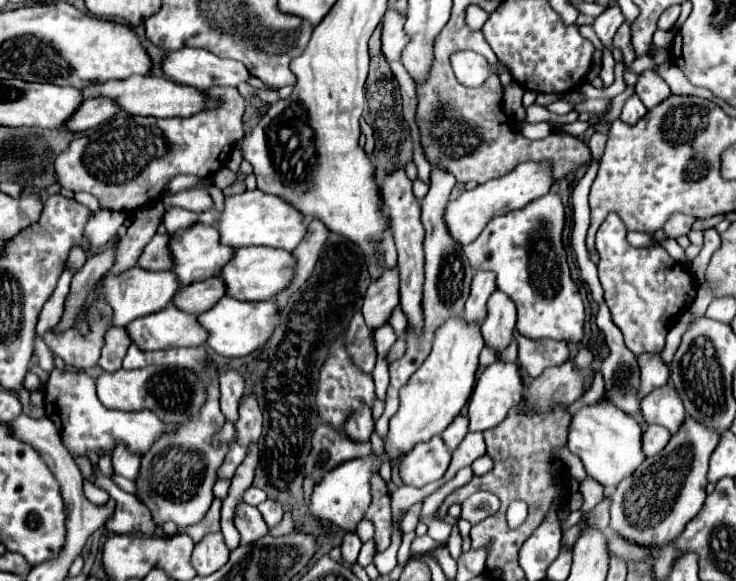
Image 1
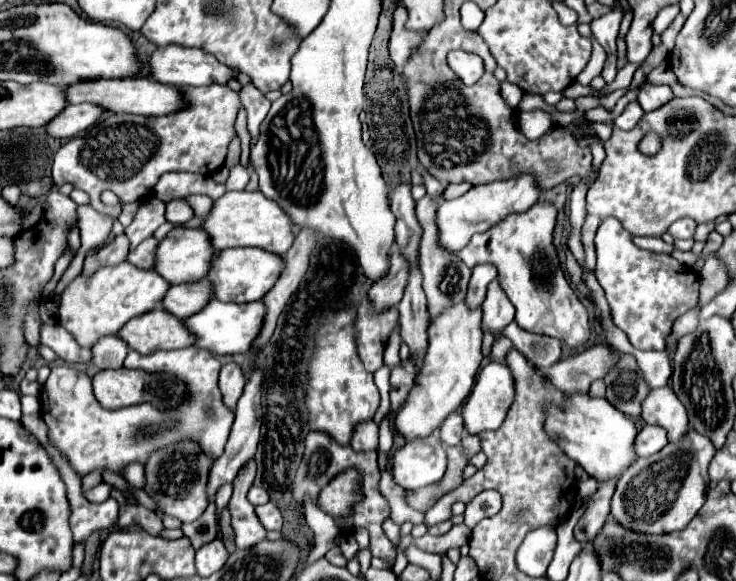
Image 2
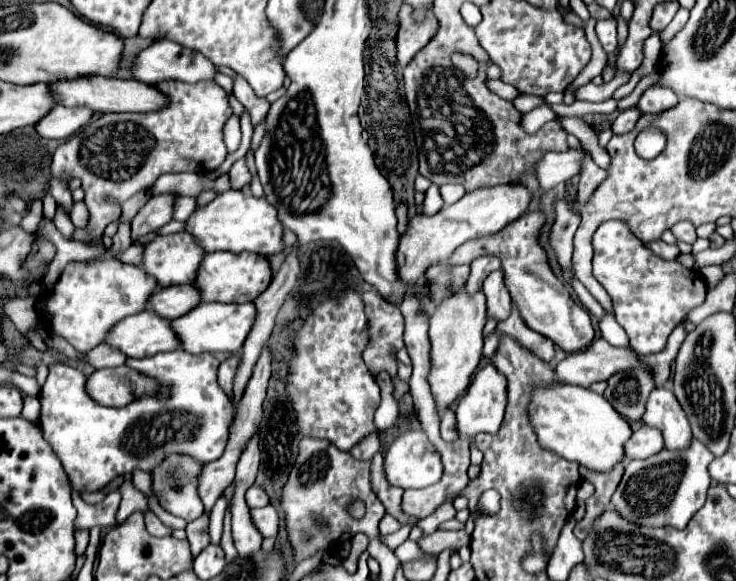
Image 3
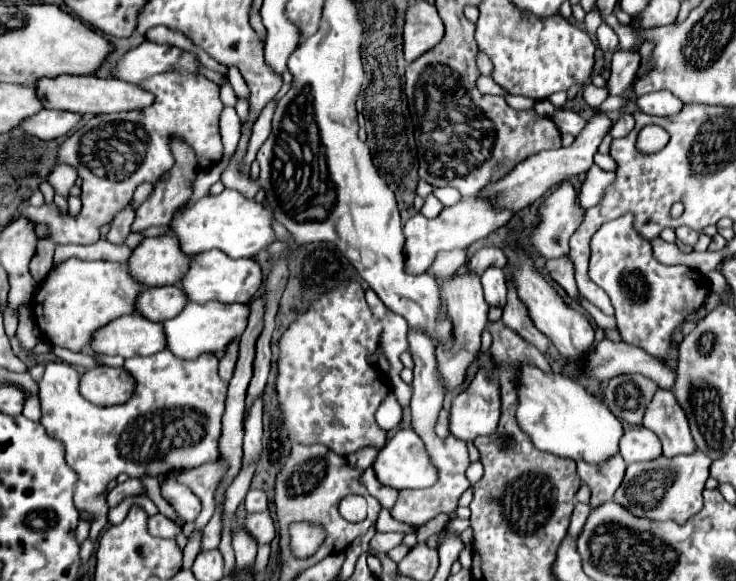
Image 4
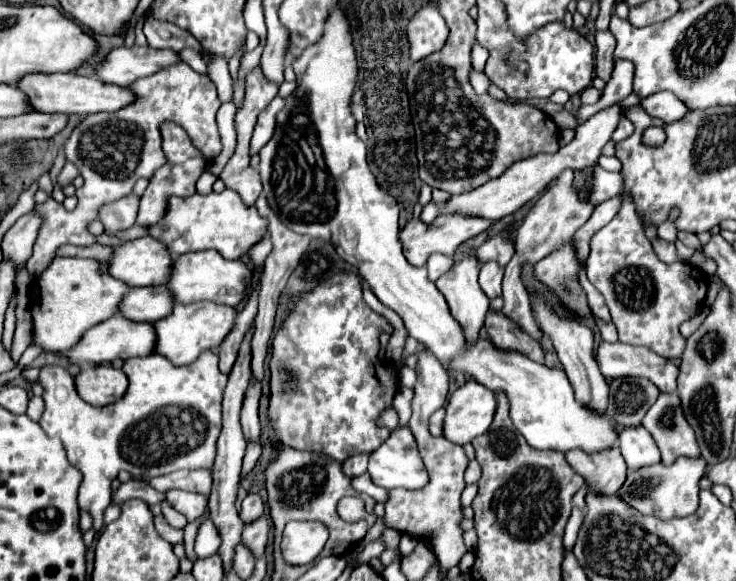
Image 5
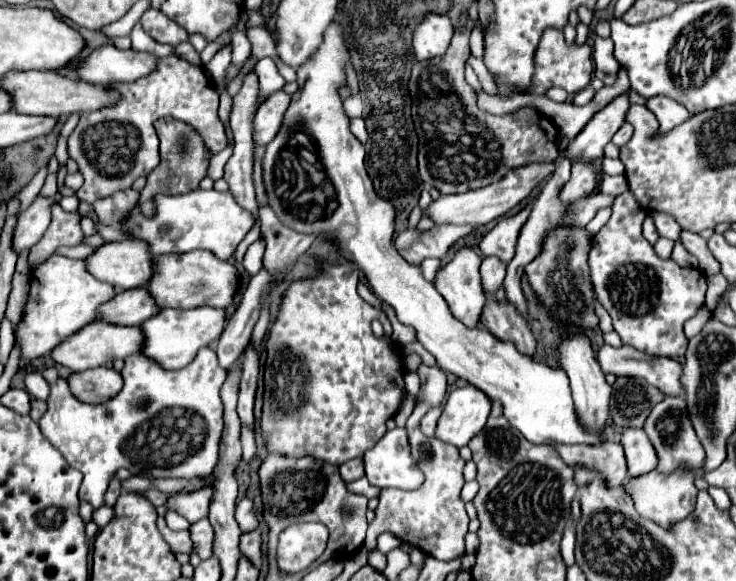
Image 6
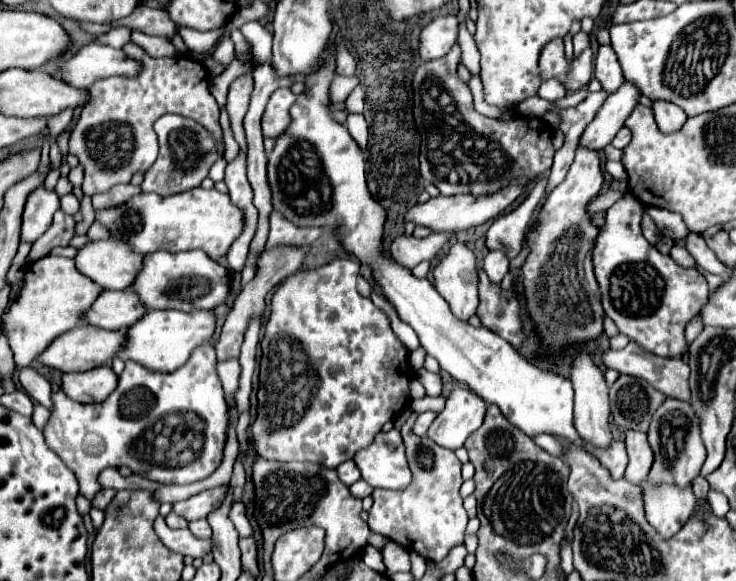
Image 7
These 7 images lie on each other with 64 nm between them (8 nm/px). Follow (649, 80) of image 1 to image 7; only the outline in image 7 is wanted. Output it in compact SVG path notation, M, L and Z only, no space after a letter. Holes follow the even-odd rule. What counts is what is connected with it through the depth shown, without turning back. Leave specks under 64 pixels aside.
M656 100L654 106L654 116L656 116L656 122L658 122L658 128L664 132L664 134L672 134L672 132L678 132L684 124L686 124L686 114L680 106L672 104L672 102L664 102L664 100Z

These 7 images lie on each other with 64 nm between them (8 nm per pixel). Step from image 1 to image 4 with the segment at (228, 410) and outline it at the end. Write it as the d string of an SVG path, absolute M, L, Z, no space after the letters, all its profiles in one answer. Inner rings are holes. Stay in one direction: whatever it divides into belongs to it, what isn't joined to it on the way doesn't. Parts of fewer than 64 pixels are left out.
M238 338L224 350L224 356L220 358L220 378L222 380L230 380L232 372L234 372L234 364L238 358Z

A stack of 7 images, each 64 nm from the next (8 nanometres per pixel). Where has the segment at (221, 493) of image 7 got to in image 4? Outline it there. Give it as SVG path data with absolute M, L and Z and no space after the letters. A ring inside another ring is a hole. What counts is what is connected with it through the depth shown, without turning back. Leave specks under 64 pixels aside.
M168 478L162 486L162 496L174 506L174 510L184 516L186 522L192 522L200 510L202 510L202 504L200 504L200 498L188 490L186 486L178 486L174 482L174 478Z

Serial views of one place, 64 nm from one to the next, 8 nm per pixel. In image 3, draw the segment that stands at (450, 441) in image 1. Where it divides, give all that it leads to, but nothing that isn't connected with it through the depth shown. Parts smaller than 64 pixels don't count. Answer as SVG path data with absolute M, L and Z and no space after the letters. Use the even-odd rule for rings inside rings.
M448 408L442 412L442 420L440 420L440 436L442 440L456 440L458 432L456 432L456 418L454 412Z

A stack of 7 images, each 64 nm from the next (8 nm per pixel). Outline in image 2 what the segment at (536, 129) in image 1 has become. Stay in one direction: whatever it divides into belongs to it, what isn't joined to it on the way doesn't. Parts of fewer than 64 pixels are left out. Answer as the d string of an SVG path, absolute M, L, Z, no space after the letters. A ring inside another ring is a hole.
M532 110L532 112L520 112L518 114L518 128L520 132L530 138L536 140L540 138L548 128L552 128L552 118L548 112L544 110Z

